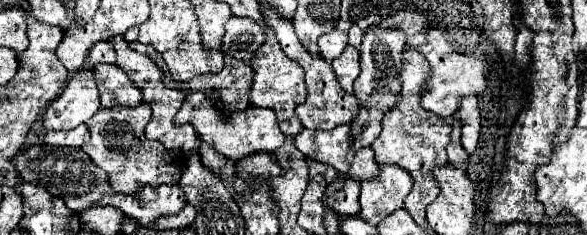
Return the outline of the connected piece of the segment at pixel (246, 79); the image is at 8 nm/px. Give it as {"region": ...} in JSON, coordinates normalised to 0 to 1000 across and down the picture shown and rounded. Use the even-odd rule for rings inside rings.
{"region":[[[223,179],[220,196],[237,230],[250,230],[278,298],[278,349],[284,374],[308,383],[317,404],[327,391],[346,391],[370,434],[414,443],[414,460],[424,451],[431,298],[414,255],[383,238],[383,289],[373,315],[346,315],[346,323],[332,323],[319,349],[298,349],[284,298],[281,255],[274,238],[267,238],[261,196],[240,187],[240,179]]]}

